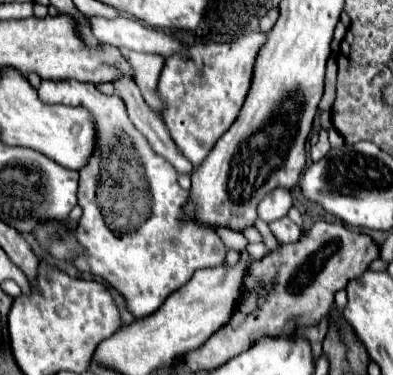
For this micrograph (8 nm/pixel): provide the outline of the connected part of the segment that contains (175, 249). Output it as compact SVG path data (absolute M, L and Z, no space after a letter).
M42 80L38 96L42 102L50 105L84 106L96 122L94 128L100 142L106 144L94 146L88 164L80 170L78 206L82 208L82 218L76 228L76 240L80 242L76 266L80 270L106 278L114 288L118 288L118 292L122 292L132 316L140 318L156 312L172 290L180 288L184 282L188 282L188 278L192 278L194 270L220 266L224 262L226 246L220 242L214 230L202 228L196 222L192 222L192 210L188 210L188 216L178 230L178 220L182 218L182 206L188 200L188 192L178 186L176 168L172 168L168 160L156 154L148 146L144 134L140 134L140 130L136 130L136 126L130 122L126 106L116 94L100 94L92 84L84 84L78 80Z

